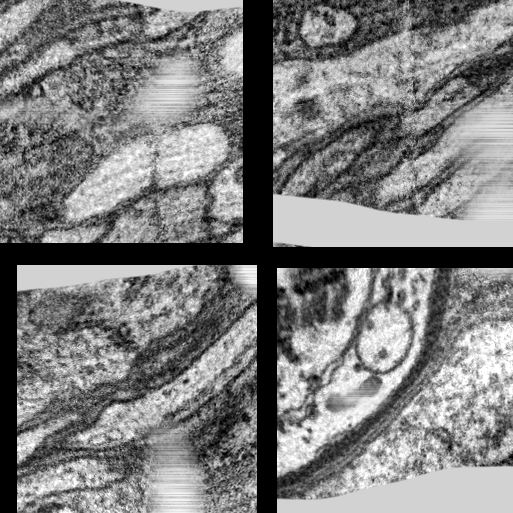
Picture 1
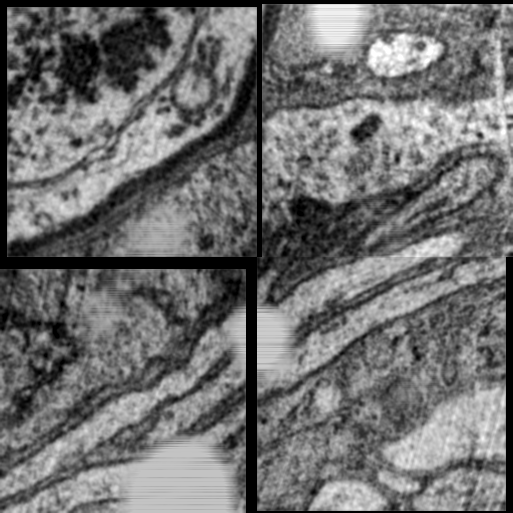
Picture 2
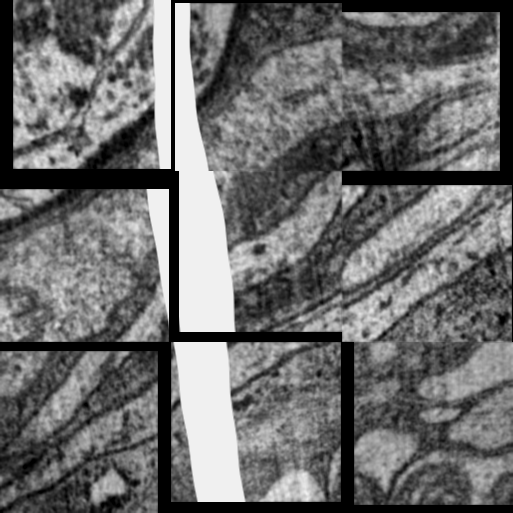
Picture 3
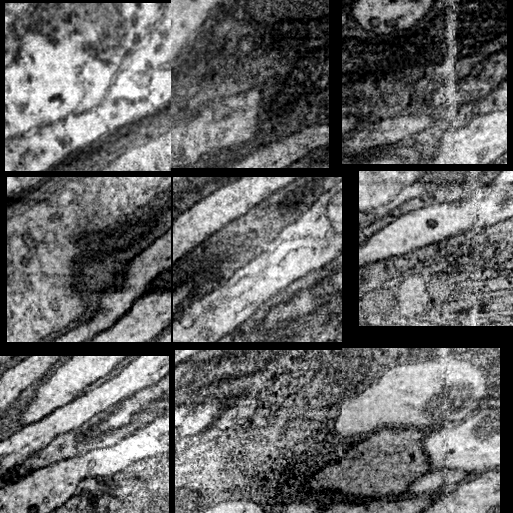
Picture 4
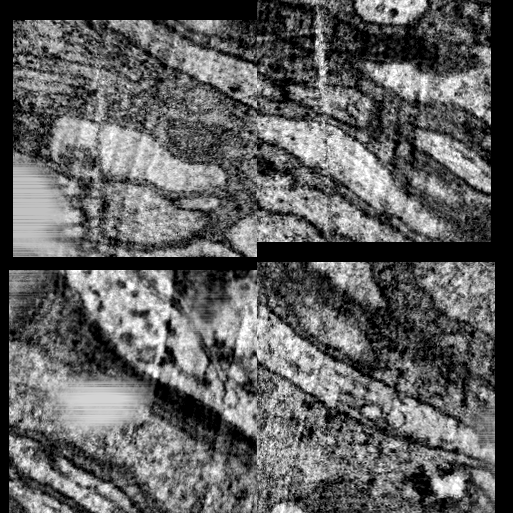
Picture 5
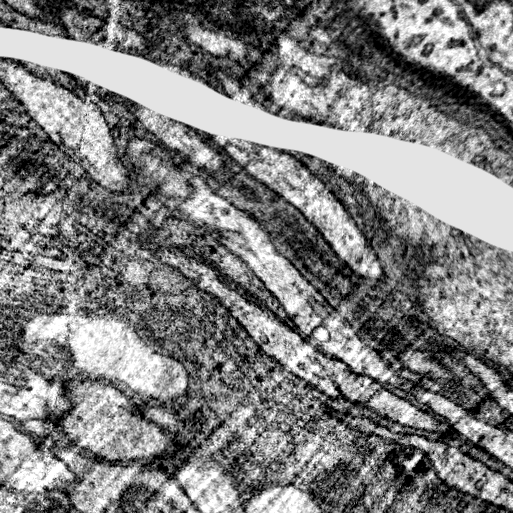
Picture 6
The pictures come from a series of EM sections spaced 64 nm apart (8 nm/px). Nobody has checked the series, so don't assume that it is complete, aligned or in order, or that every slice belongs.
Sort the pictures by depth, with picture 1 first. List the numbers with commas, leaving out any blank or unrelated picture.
1, 2, 3, 5, 6, 4

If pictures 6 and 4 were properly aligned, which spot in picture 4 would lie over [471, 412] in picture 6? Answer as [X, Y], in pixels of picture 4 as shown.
[29, 428]

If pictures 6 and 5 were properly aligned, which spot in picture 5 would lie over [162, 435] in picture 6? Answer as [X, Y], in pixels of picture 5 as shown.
[216, 214]

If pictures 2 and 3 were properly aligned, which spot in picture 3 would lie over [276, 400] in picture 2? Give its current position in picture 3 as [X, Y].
[314, 346]

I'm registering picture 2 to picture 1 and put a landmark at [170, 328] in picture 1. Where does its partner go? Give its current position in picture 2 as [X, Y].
[219, 311]

